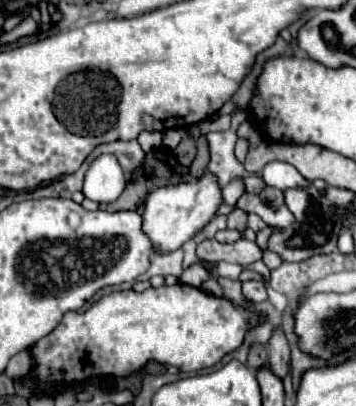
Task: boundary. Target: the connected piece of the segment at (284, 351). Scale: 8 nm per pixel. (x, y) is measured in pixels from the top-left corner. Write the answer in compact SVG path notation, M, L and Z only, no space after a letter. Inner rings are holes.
M274 329L272 337L268 341L268 361L270 369L278 373L278 377L284 377L288 373L288 361L290 361L290 345L286 341L286 335L282 329Z

